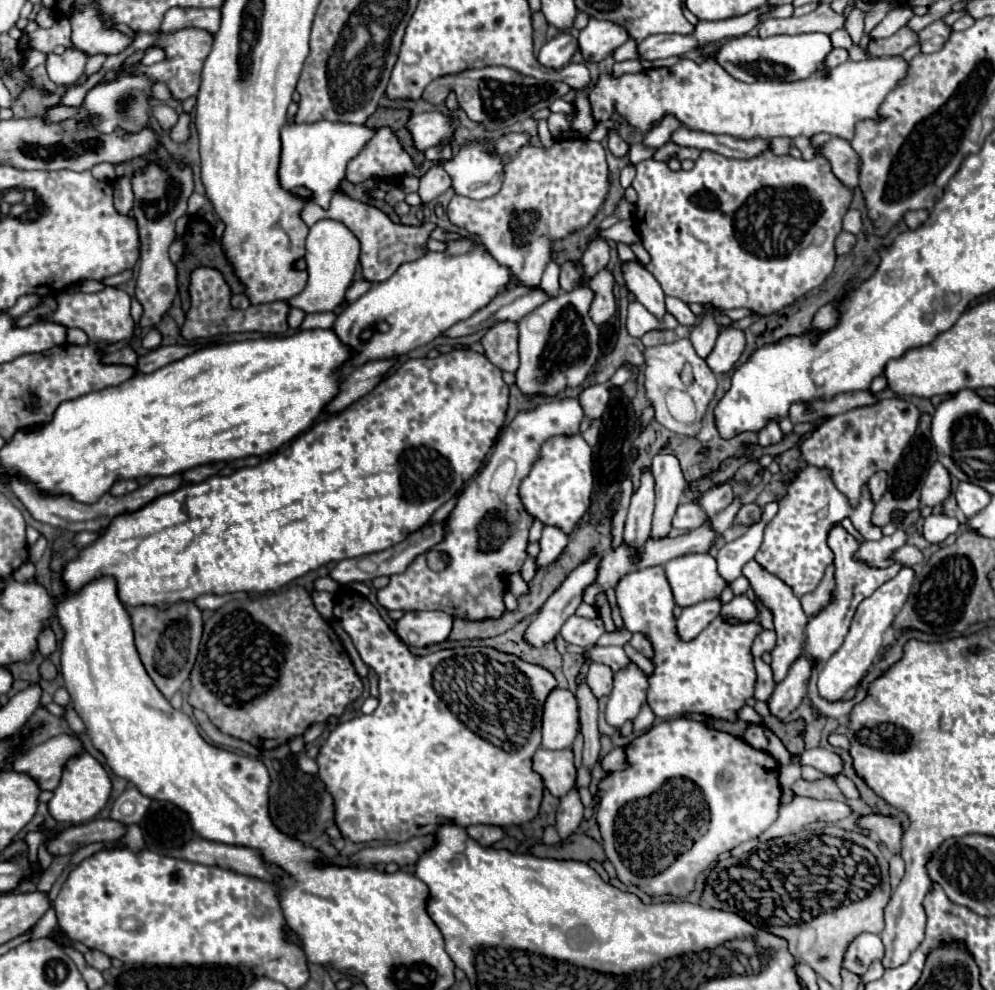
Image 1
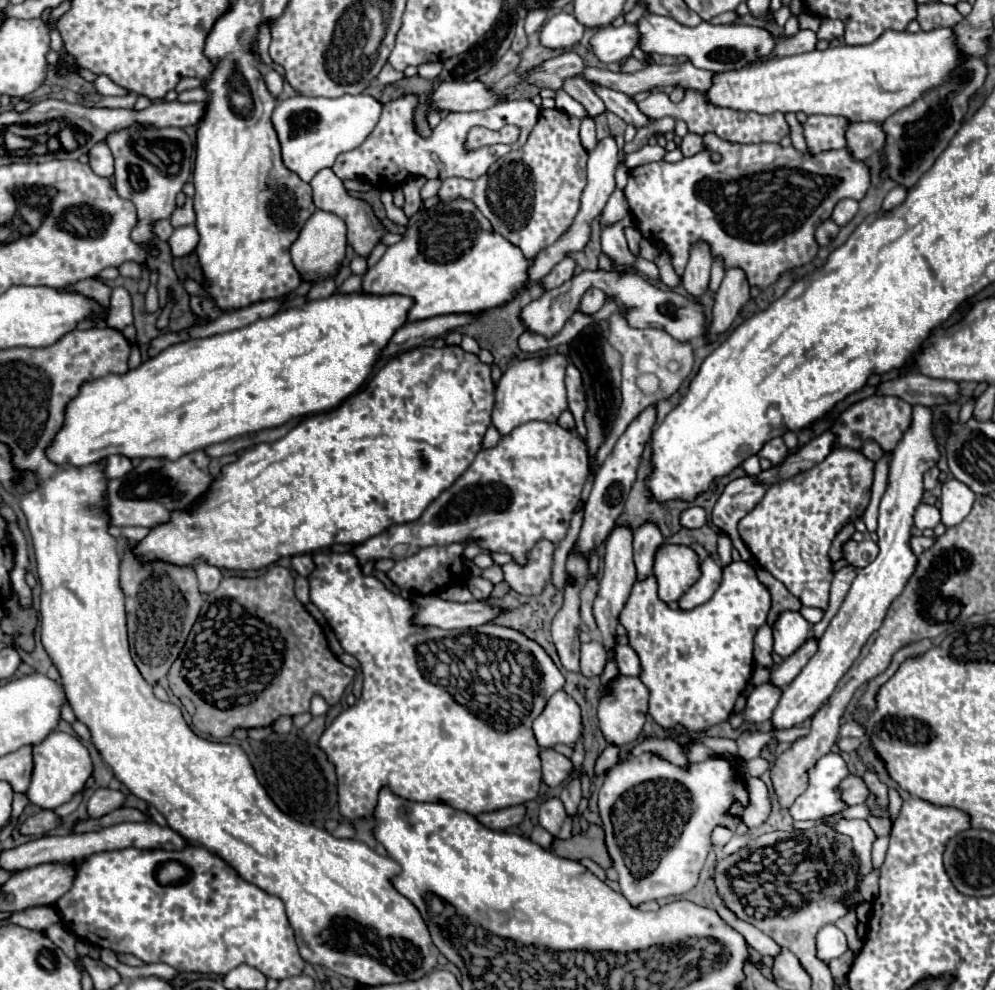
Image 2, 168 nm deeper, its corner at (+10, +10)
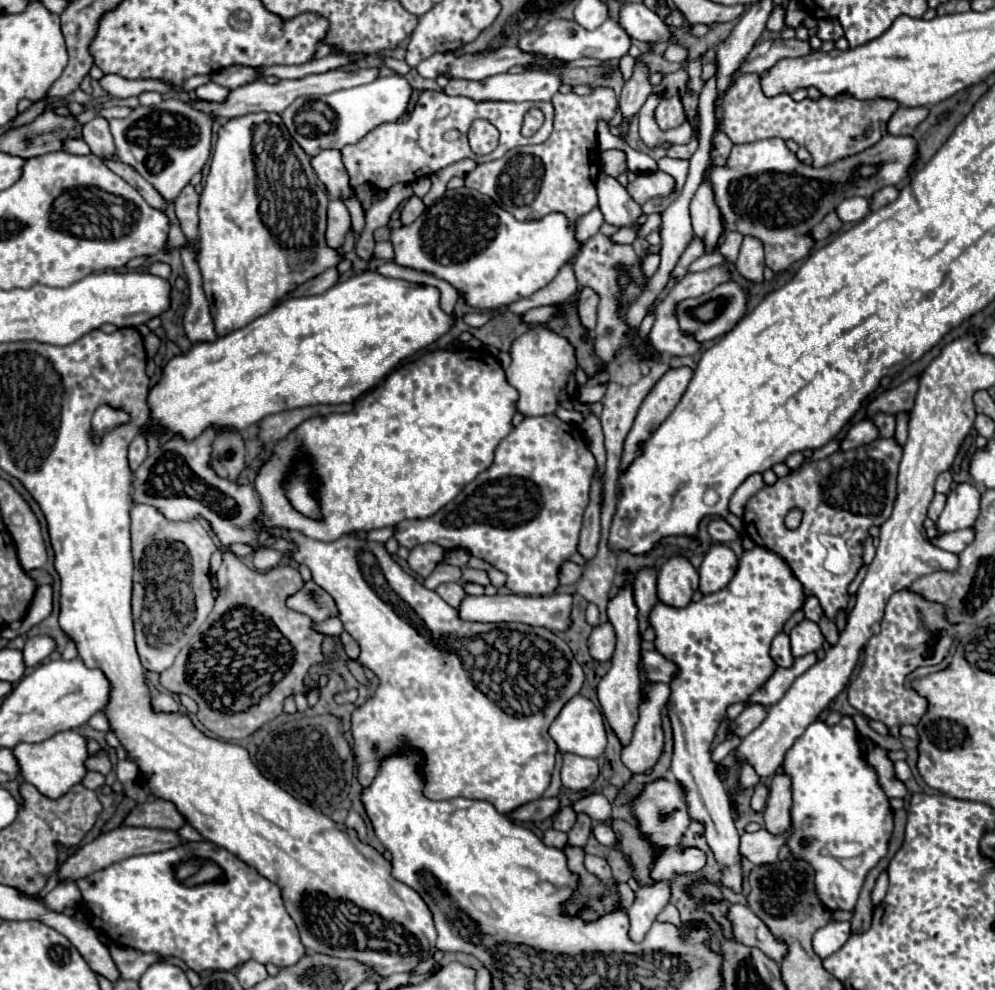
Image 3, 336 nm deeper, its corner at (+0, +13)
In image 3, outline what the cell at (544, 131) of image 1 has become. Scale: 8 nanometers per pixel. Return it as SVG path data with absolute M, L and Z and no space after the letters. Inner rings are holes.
M522 71L522 73L500 73L500 75L492 75L492 79L484 79L484 81L470 81L470 79L452 79L444 93L446 95L464 95L476 103L482 101L550 101L552 95L558 91L560 87L560 77L556 73L550 71Z

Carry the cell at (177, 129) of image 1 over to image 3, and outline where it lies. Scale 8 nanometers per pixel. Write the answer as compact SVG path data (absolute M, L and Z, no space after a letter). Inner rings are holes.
M210 81L206 85L200 85L194 93L196 93L196 97L206 99L206 101L224 101L224 97L230 93L230 89L220 87L220 85L216 85L216 83Z

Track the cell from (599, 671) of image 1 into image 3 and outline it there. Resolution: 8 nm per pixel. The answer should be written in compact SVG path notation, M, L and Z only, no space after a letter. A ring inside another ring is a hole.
M610 623L598 625L592 629L590 637L588 637L588 649L590 649L590 657L594 661L610 661L616 649L616 635Z

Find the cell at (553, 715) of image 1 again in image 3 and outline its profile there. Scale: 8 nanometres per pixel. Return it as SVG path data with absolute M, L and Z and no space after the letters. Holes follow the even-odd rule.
M574 695L548 729L562 753L596 759L606 747L604 719L584 695Z

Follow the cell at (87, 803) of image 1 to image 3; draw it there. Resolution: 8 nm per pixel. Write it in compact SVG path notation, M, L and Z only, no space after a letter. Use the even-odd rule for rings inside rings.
M62 731L60 735L54 735L52 739L34 743L34 745L20 743L14 747L14 755L22 769L22 779L34 785L48 799L64 797L76 783L84 779L88 771L86 769L86 759L88 759L86 739L76 731Z

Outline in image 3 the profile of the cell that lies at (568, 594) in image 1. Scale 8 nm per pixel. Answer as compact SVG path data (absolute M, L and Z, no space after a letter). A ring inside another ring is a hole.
M688 367L670 369L648 393L624 441L620 471L624 471L624 467L628 467L632 459L636 459L636 451L640 451L640 439L648 439L648 435L652 435L652 431L656 431L656 427L660 427L660 423L664 423L664 419L672 413L672 407L676 407L680 395L684 395L690 379L692 379L692 369Z

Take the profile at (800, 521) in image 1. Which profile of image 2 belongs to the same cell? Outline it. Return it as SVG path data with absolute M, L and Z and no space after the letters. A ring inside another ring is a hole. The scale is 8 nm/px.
M836 448L818 466L798 472L780 484L768 486L756 508L738 522L740 538L760 566L778 578L804 606L826 610L834 576L828 558L830 544L844 524L858 520L868 508L872 478L872 460L868 460L860 450Z

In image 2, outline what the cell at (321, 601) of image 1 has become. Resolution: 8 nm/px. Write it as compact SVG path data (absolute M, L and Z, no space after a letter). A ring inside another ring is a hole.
M296 576L296 586L294 586L294 592L296 592L296 598L306 604L310 602L310 586L308 586L308 580L304 576Z

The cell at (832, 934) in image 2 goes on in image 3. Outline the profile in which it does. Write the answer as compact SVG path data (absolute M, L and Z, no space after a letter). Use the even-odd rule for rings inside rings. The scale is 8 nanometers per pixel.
M832 921L826 927L818 929L812 945L816 945L816 953L826 959L828 955L836 953L850 937L850 923L848 921Z

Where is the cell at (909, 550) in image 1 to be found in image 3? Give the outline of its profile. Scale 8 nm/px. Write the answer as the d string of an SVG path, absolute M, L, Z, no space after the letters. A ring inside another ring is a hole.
M962 529L962 531L942 533L938 537L932 537L930 543L938 549L944 549L944 551L950 551L950 553L960 553L972 539L974 539L974 531L972 529Z

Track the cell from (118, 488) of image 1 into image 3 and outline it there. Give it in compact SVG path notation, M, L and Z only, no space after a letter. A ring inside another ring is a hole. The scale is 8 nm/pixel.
M136 435L136 439L130 443L130 449L128 449L128 463L130 463L130 469L136 471L136 467L140 467L140 463L146 459L146 439L144 435Z

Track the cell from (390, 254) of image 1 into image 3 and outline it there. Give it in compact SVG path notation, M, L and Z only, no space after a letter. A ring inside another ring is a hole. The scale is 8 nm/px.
M334 149L320 151L316 157L312 157L312 167L318 179L324 183L330 199L346 201L356 195L348 183L348 171L344 171L340 151L334 151Z

